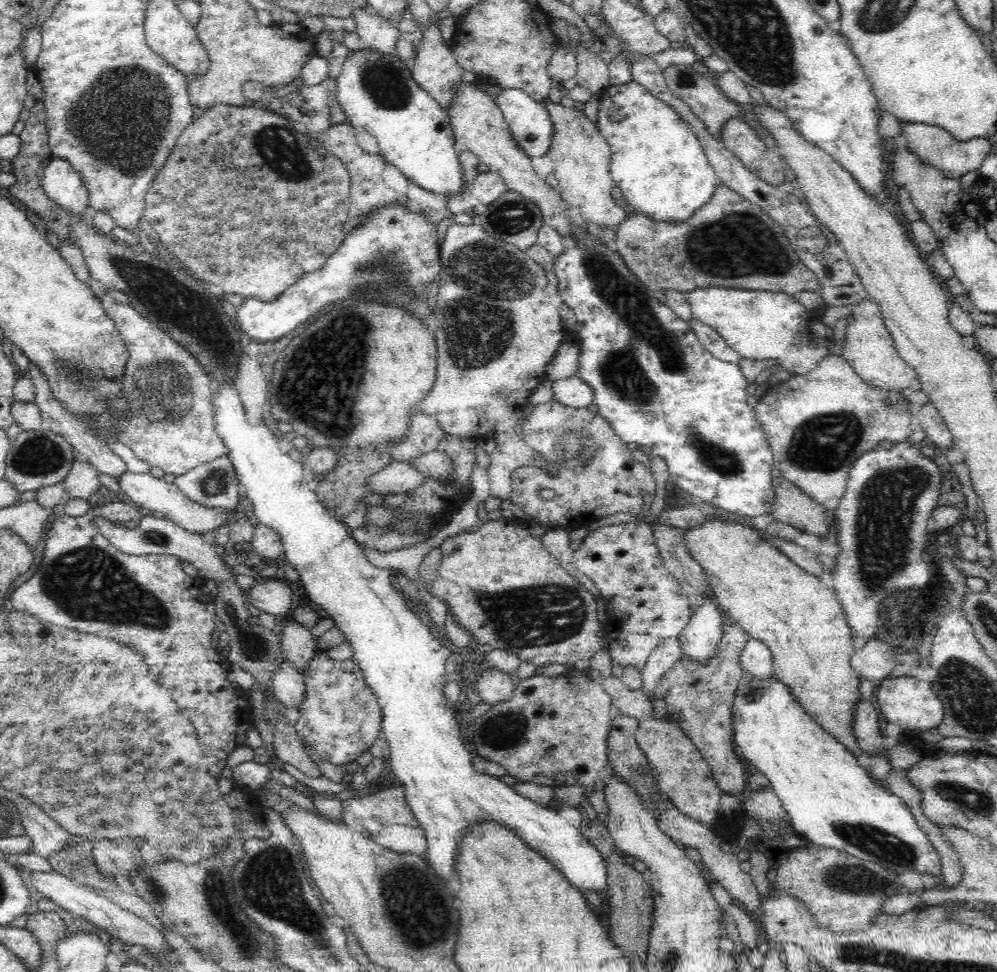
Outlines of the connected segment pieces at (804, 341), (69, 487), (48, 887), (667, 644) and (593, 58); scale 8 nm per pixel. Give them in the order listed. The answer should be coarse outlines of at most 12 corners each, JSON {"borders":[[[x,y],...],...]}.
{"borders":[[[780,291],[686,294],[743,359],[806,374],[828,356],[822,311]],[[75,460],[62,482],[67,497],[88,499],[98,488],[98,470]],[[56,871],[31,883],[72,917],[152,954],[168,948],[163,931],[92,887]],[[679,637],[664,638],[642,668],[642,691],[653,694],[680,660]],[[586,43],[577,46],[577,86],[598,94],[609,84],[608,63]]]}

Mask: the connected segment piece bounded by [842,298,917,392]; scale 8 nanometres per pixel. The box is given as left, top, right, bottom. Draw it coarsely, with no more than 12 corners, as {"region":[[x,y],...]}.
{"region":[[870,298],[847,317],[842,357],[872,388],[899,392],[917,372]]}

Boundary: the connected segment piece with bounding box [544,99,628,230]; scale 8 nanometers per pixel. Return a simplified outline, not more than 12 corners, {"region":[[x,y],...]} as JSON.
{"region":[[544,101],[546,152],[582,227],[617,228],[611,148],[583,110]]}

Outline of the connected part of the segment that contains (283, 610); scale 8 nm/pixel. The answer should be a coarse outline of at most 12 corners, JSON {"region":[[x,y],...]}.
{"region":[[282,580],[253,586],[247,601],[260,612],[289,616],[292,591]]}

